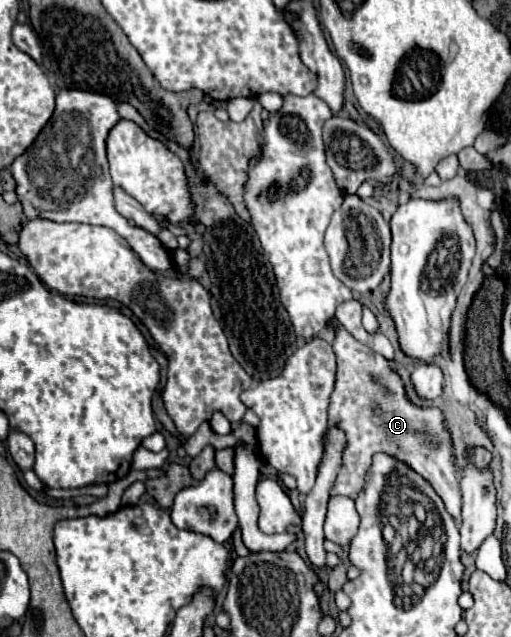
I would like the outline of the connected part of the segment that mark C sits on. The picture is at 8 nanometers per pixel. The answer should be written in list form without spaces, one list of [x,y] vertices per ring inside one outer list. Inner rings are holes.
[[[330,318],[328,328],[334,330],[332,350],[338,364],[336,384],[328,408],[328,432],[332,428],[340,428],[346,436],[340,472],[330,490],[330,496],[346,496],[356,500],[362,488],[362,478],[370,468],[372,456],[376,452],[384,452],[418,472],[442,498],[448,514],[460,526],[462,492],[458,486],[458,468],[454,462],[450,432],[446,430],[444,410],[438,406],[424,408],[412,404],[404,394],[396,360],[388,360],[382,354],[374,352],[370,346],[360,344],[334,318]]]

